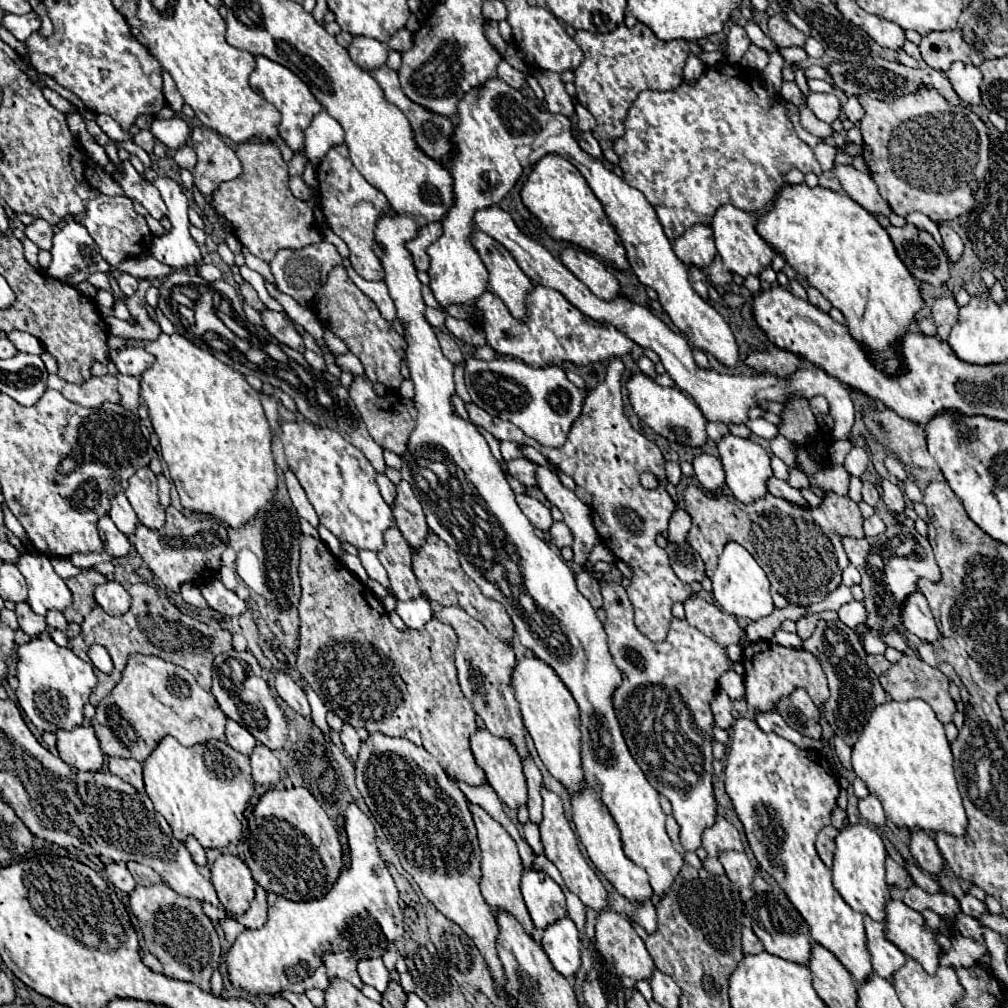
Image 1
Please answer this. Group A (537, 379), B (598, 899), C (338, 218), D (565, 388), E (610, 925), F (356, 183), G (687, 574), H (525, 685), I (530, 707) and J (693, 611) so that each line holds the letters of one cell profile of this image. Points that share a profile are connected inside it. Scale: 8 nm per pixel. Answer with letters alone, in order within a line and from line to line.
A D
B
C F
E
G
H I
J

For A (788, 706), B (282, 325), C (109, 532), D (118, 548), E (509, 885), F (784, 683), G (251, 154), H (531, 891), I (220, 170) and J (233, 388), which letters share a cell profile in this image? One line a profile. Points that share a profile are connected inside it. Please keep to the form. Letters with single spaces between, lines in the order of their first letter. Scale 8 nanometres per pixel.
A
B
C D
E
F
G
H
I
J

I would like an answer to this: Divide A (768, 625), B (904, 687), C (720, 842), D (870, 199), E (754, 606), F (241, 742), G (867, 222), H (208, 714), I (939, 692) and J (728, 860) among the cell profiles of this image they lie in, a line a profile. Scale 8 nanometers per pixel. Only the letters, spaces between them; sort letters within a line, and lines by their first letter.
A
B I
C
D
E
F
G
H
J

